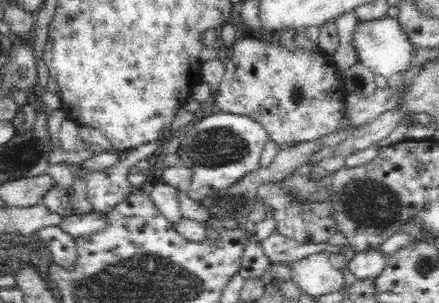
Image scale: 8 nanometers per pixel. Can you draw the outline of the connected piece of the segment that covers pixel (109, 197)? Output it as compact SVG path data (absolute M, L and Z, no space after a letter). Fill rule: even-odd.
M162 141L150 142L140 148L134 148L131 151L124 152L120 160L118 160L114 165L106 167L106 169L90 169L85 167L83 163L70 165L70 171L76 182L82 182L82 188L84 188L84 194L90 202L90 212L96 212L106 215L108 212L112 211L113 207L116 207L118 203L124 201L130 194L138 191L137 187L134 187L128 182L128 173L130 167L134 167L138 161L143 158L148 158L152 153L155 153L157 148L163 145Z

